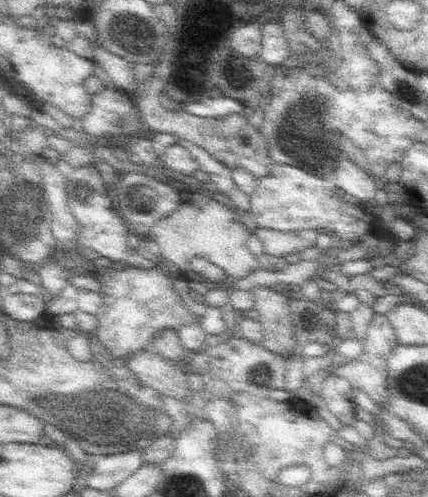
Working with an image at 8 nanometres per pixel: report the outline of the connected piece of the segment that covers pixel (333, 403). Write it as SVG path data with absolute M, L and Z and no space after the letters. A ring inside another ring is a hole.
M336 374L324 376L322 400L336 420L340 420L344 426L354 426L354 390L346 378L340 378Z

